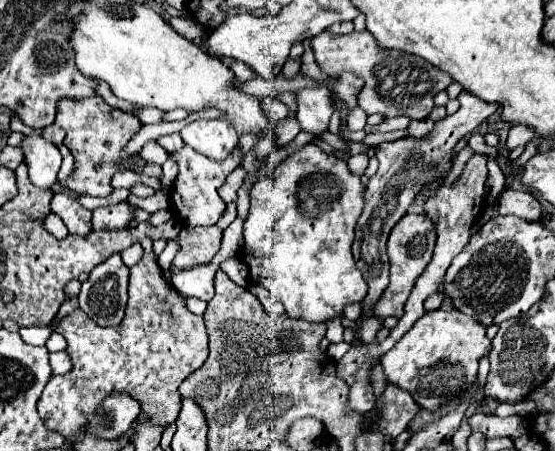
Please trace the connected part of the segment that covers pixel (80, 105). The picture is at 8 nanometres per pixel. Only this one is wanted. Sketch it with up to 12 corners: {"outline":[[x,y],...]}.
{"outline":[[99,96],[59,100],[77,196],[109,196],[117,164],[141,122]]}

